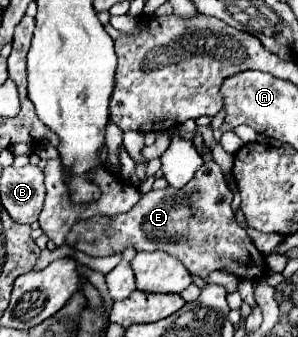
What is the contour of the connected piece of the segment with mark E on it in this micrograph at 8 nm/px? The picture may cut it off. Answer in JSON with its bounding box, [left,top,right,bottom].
[65,160,265,280]

